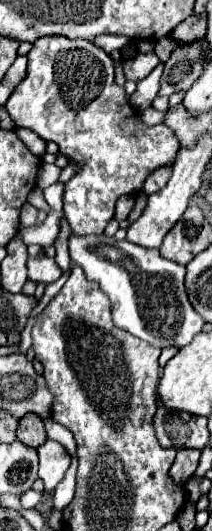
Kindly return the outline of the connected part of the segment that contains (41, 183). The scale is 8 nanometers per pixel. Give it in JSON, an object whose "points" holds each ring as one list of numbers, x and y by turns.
{"points":[[43,164,41,170,39,170,39,176,37,176,37,186,47,188,47,186,55,184,57,178,59,178,59,172,61,170,55,164]]}

